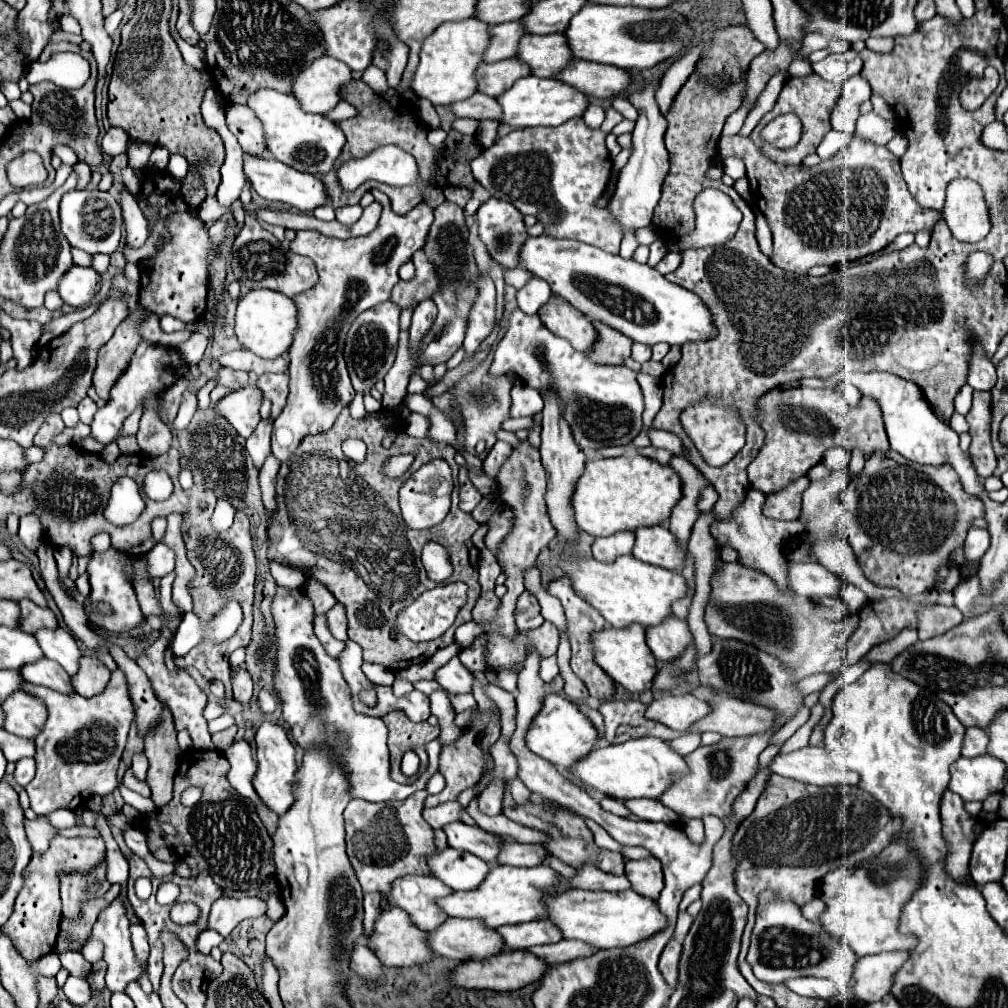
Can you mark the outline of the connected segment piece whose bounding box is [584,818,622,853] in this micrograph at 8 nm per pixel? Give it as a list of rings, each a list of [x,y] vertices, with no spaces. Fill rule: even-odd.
[[[584,818],[584,820],[586,820],[586,824],[588,824],[588,828],[596,834],[596,844],[598,844],[600,848],[608,848],[608,850],[621,853],[622,846],[620,846],[616,840],[612,840],[610,834],[608,834],[600,824],[596,824],[594,820],[588,820],[588,818]]]

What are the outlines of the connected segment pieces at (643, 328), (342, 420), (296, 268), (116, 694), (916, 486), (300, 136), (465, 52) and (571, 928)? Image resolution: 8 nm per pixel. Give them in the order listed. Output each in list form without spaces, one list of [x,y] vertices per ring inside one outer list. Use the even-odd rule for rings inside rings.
[[[548,236],[530,238],[520,248],[520,266],[530,274],[544,278],[552,292],[562,300],[568,300],[576,310],[588,316],[592,322],[602,322],[620,334],[628,336],[634,342],[644,342],[648,346],[666,342],[670,346],[686,344],[686,342],[706,342],[716,336],[716,328],[712,322],[712,312],[706,304],[686,288],[668,282],[658,270],[648,264],[638,264],[634,260],[626,260],[620,256],[612,256],[596,246],[576,242],[576,240],[552,240]]]
[[[344,408],[332,430],[320,436],[306,436],[292,458],[280,466],[276,486],[280,508],[268,522],[268,560],[276,560],[300,570],[310,570],[312,578],[330,588],[336,600],[346,606],[348,636],[362,646],[366,662],[400,670],[416,662],[426,662],[432,652],[446,646],[442,642],[446,638],[434,642],[390,638],[392,630],[396,628],[398,612],[410,606],[422,592],[432,588],[432,580],[426,576],[426,570],[420,562],[420,552],[426,540],[436,540],[450,552],[454,564],[452,578],[464,580],[470,586],[468,604],[464,606],[466,612],[472,610],[476,598],[480,596],[480,552],[470,542],[470,536],[480,524],[459,508],[457,480],[460,466],[454,462],[454,454],[456,450],[448,444],[438,444],[428,438],[410,438],[394,416],[380,418],[376,412],[366,420],[352,420],[348,408]],[[392,428],[398,432],[398,440],[390,450],[384,450],[380,446],[380,438]],[[348,436],[358,436],[366,442],[368,456],[364,464],[354,464],[342,454],[340,446]],[[404,452],[416,452],[414,468],[420,468],[434,458],[444,458],[452,468],[454,488],[450,512],[438,526],[430,530],[408,528],[400,516],[398,506],[398,490],[402,488],[404,480],[390,480],[380,472],[388,456]]]
[[[250,214],[246,216],[244,228],[238,232],[232,244],[232,272],[236,280],[250,290],[268,288],[268,290],[278,290],[290,298],[310,290],[318,282],[314,262],[306,256],[294,254],[284,242],[280,242],[268,230],[264,230],[260,222]]]
[[[122,670],[112,672],[112,680],[104,694],[84,698],[78,694],[64,696],[48,688],[36,688],[24,682],[24,692],[42,696],[48,706],[48,720],[36,736],[36,776],[26,786],[30,806],[36,814],[50,814],[58,808],[76,810],[94,794],[110,794],[116,782],[116,770],[126,746],[128,728],[134,720],[134,704],[128,694]]]
[[[894,450],[874,454],[842,496],[846,510],[844,536],[862,572],[876,586],[898,588],[904,598],[934,588],[938,568],[948,562],[956,548],[962,548],[972,520],[984,516],[984,502],[962,490],[952,468],[920,466]]]
[[[268,88],[256,90],[248,98],[248,106],[252,106],[256,116],[262,120],[266,136],[268,136],[268,150],[276,160],[300,172],[310,172],[310,174],[316,174],[316,172],[324,174],[334,168],[334,162],[338,160],[346,144],[346,136],[336,122],[332,122],[324,114],[304,112],[300,108],[300,102],[294,96],[280,94]]]
[[[468,18],[462,22],[446,22],[424,40],[420,64],[412,82],[412,90],[420,98],[428,98],[434,106],[450,106],[470,98],[476,86],[476,68],[484,62],[484,52],[490,44],[490,26],[482,20]]]
[[[568,890],[546,898],[550,922],[558,924],[564,938],[582,940],[596,948],[620,948],[638,944],[668,926],[668,918],[660,912],[656,900],[642,896],[634,890],[624,892],[592,892],[592,890]]]

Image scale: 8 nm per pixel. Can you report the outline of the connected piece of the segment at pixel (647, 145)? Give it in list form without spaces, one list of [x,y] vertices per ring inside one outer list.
[[[646,84],[640,92],[630,94],[630,102],[638,108],[640,118],[636,120],[636,128],[632,132],[632,146],[634,152],[626,166],[620,170],[618,184],[616,184],[616,194],[608,202],[610,212],[620,220],[622,230],[628,228],[638,228],[638,226],[648,226],[652,222],[652,212],[660,200],[660,190],[664,176],[668,172],[668,152],[664,146],[664,132],[666,132],[666,120],[660,114],[654,94],[658,86]]]

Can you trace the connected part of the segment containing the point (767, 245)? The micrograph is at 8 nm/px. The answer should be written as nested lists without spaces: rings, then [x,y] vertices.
[[[756,210],[756,238],[758,238],[760,250],[770,258],[770,254],[772,254],[772,236],[770,236],[770,228],[768,228],[764,216],[760,214],[760,210]]]

